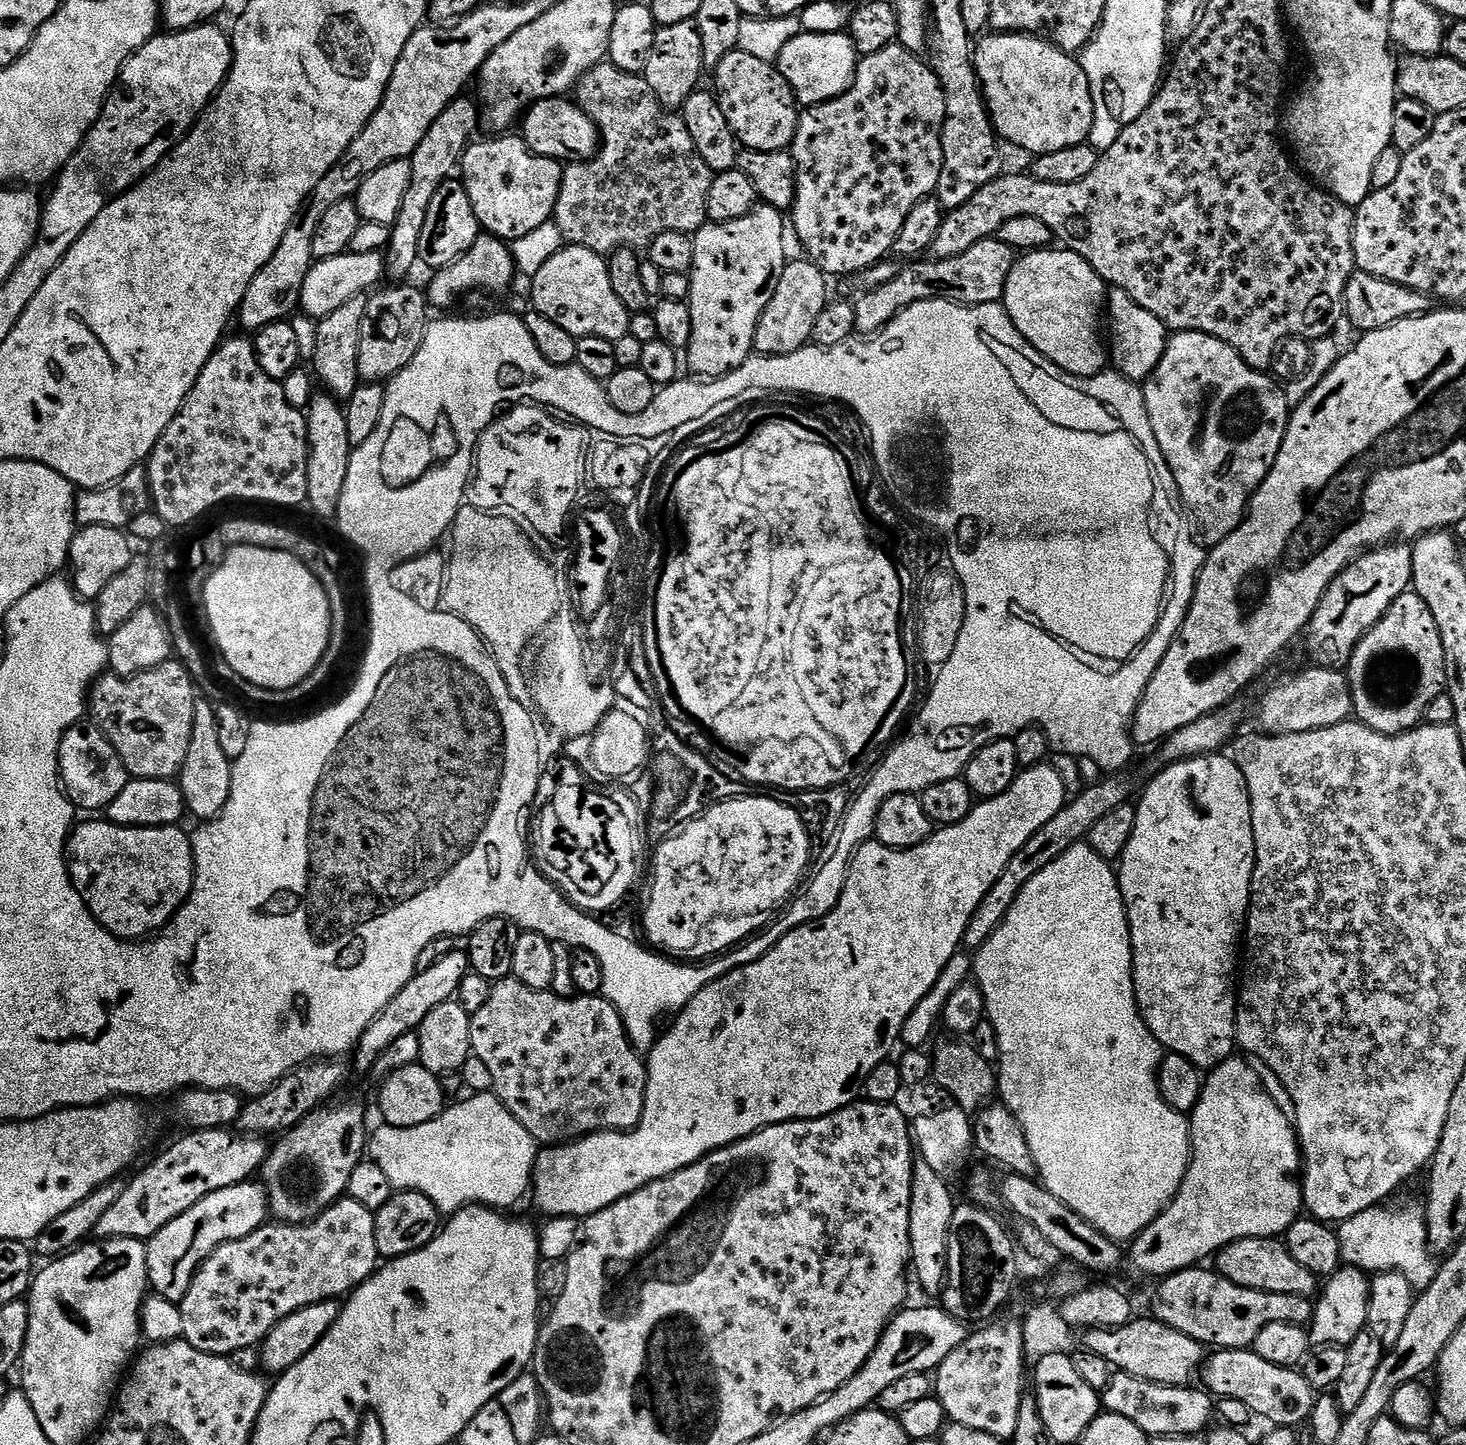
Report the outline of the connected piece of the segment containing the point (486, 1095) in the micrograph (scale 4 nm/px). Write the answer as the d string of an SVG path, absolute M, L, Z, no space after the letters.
M491 1091L481 1092L479 1094L469 1095L469 1100L464 1100L461 1104L445 1107L439 1116L435 1116L430 1122L422 1122L422 1126L414 1126L413 1128L395 1128L389 1124L381 1123L380 1129L371 1133L366 1149L370 1160L382 1168L386 1177L392 1183L393 1189L407 1190L410 1192L421 1192L426 1194L426 1198L430 1198L435 1202L436 1207L441 1213L451 1214L459 1212L461 1208L466 1208L470 1204L483 1204L489 1208L497 1210L512 1210L516 1203L525 1195L529 1195L532 1186L532 1173L536 1170L536 1157L538 1155L538 1142L526 1130L526 1126L522 1126L522 1122L518 1122L518 1118L514 1118L514 1114L510 1114L510 1110L502 1101L496 1097Z

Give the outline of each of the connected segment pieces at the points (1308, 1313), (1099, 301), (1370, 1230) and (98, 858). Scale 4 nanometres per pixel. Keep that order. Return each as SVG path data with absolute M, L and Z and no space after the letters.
M1197 1266L1184 1268L1165 1277L1154 1298L1155 1319L1190 1336L1203 1346L1216 1350L1226 1348L1251 1349L1266 1326L1274 1322L1307 1325L1312 1319L1314 1304L1309 1297L1298 1294L1274 1294L1250 1290L1230 1282L1215 1269Z
M1049 246L1023 253L1006 280L1002 303L1022 338L1064 372L1088 380L1109 367L1109 349L1100 341L1106 285L1077 252Z
M1408 1204L1405 1208L1388 1208L1377 1206L1370 1210L1362 1210L1362 1214L1354 1214L1354 1218L1339 1221L1340 1258L1349 1268L1360 1268L1363 1272L1377 1274L1397 1272L1409 1282L1412 1289L1423 1290L1434 1282L1438 1269L1438 1260L1427 1238L1427 1222L1425 1209L1420 1204Z
M88 818L85 824L77 823L70 833L70 871L72 880L76 883L76 889L84 896L90 911L96 915L96 921L108 932L112 932L120 940L139 941L141 938L151 937L159 933L164 925L171 920L172 915L180 909L188 900L192 892L192 883L196 880L196 858L192 853L192 836L183 832L183 827L170 828L130 828L126 824L113 824L107 818Z

